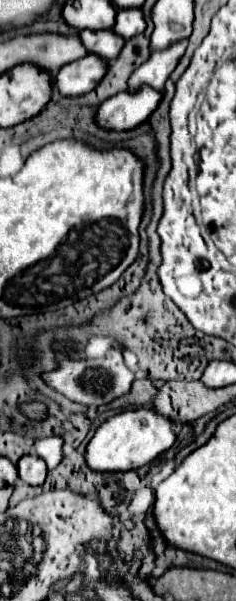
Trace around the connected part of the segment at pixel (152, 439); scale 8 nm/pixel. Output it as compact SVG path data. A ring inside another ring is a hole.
M129 409L107 419L87 445L87 463L95 471L129 471L151 463L165 453L177 435L173 433L173 421L153 409Z

